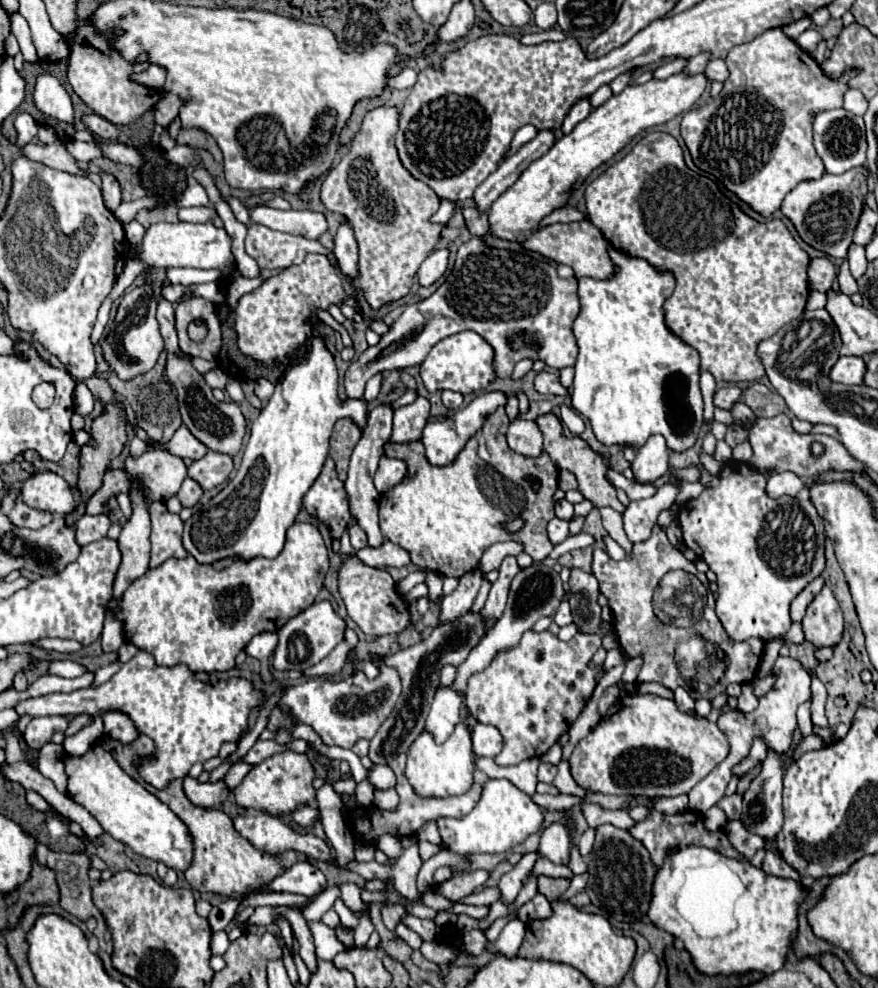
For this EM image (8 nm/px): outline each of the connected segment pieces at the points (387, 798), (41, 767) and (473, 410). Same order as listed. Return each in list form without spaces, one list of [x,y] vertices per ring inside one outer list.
[[[394,788],[374,790],[374,806],[382,810],[394,810],[398,806],[398,794]]]
[[[48,742],[38,750],[38,772],[54,782],[60,792],[66,792],[66,772],[64,772],[64,748],[62,744]]]
[[[484,392],[482,396],[474,398],[468,406],[458,410],[454,416],[446,418],[446,420],[432,420],[432,422],[428,422],[424,432],[422,432],[422,444],[426,448],[428,462],[432,466],[452,464],[454,458],[458,456],[458,452],[462,452],[462,448],[466,446],[466,442],[482,428],[486,416],[492,414],[498,406],[504,406],[504,404],[506,404],[506,396],[502,392]]]

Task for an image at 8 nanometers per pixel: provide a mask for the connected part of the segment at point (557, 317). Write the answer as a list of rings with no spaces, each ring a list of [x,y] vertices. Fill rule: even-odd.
[[[474,236],[468,242],[464,242],[458,248],[454,268],[446,282],[426,300],[408,306],[402,316],[390,326],[390,332],[382,336],[382,342],[378,346],[368,348],[358,360],[352,360],[350,368],[346,370],[346,394],[350,398],[362,398],[366,382],[382,372],[382,370],[402,370],[408,366],[418,366],[430,352],[434,344],[438,344],[442,338],[458,334],[462,330],[472,330],[480,334],[492,348],[494,348],[494,372],[498,378],[508,378],[514,370],[514,364],[530,358],[530,360],[542,360],[546,366],[562,370],[566,366],[574,366],[578,356],[578,344],[574,340],[572,324],[580,312],[578,304],[578,282],[576,278],[560,278],[556,274],[554,262],[548,258],[536,254],[536,252],[512,252],[512,250],[500,250],[500,248],[488,248],[484,244],[484,238]],[[414,306],[422,314],[420,326],[414,326]]]

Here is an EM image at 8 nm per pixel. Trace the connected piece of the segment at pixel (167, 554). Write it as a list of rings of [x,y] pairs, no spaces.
[[[152,502],[148,510],[152,527],[149,568],[156,568],[168,558],[186,558],[188,552],[182,546],[180,516],[168,512],[164,502]]]

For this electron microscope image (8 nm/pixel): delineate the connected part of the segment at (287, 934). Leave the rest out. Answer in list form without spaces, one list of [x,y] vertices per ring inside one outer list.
[[[280,918],[276,924],[278,924],[278,928],[280,928],[282,942],[286,944],[286,948],[290,950],[290,956],[292,956],[292,942],[294,942],[294,938],[292,938],[292,928],[290,928],[290,924],[288,924],[284,918]]]

